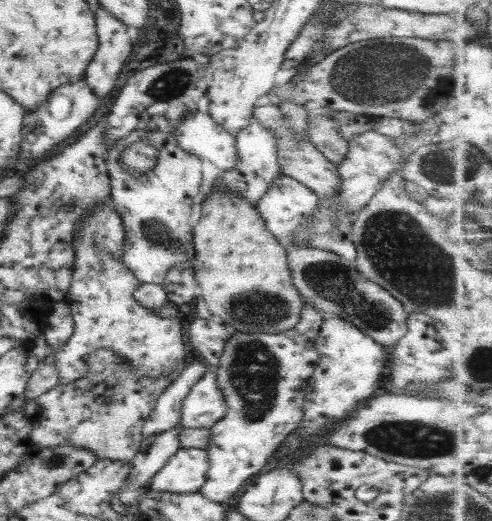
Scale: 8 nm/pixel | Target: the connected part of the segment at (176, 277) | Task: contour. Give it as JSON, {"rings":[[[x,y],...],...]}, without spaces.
{"rings":[[[170,270],[160,284],[166,298],[175,306],[188,306],[195,302],[200,287],[192,278],[192,270]]]}

